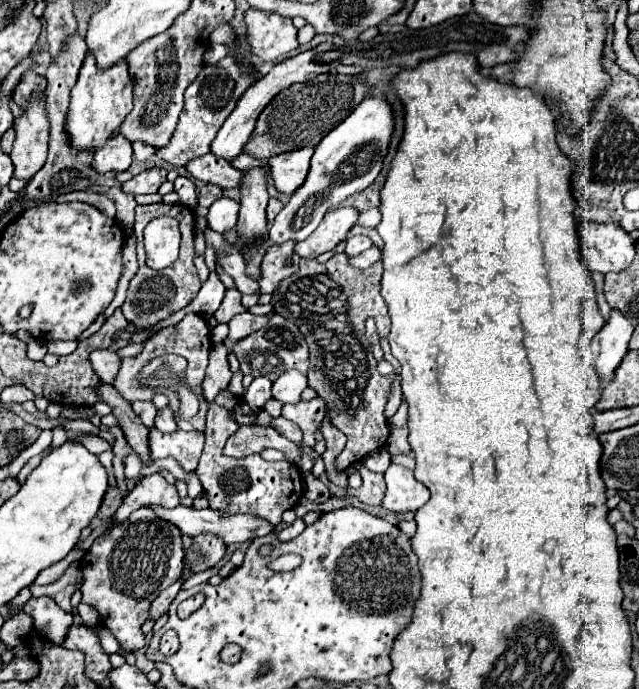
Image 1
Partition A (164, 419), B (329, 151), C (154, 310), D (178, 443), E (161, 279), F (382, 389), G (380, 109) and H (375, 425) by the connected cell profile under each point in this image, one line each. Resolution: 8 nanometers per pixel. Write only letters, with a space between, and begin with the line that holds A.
A
B G
C E
D
F H

